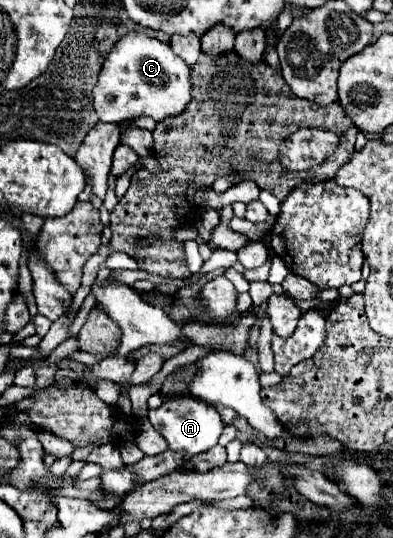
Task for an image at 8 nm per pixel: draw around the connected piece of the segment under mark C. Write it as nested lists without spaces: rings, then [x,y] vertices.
[[[128,32],[104,58],[98,82],[92,90],[94,110],[102,122],[120,122],[142,114],[160,122],[166,116],[180,114],[190,102],[190,68],[162,42],[144,32]]]

